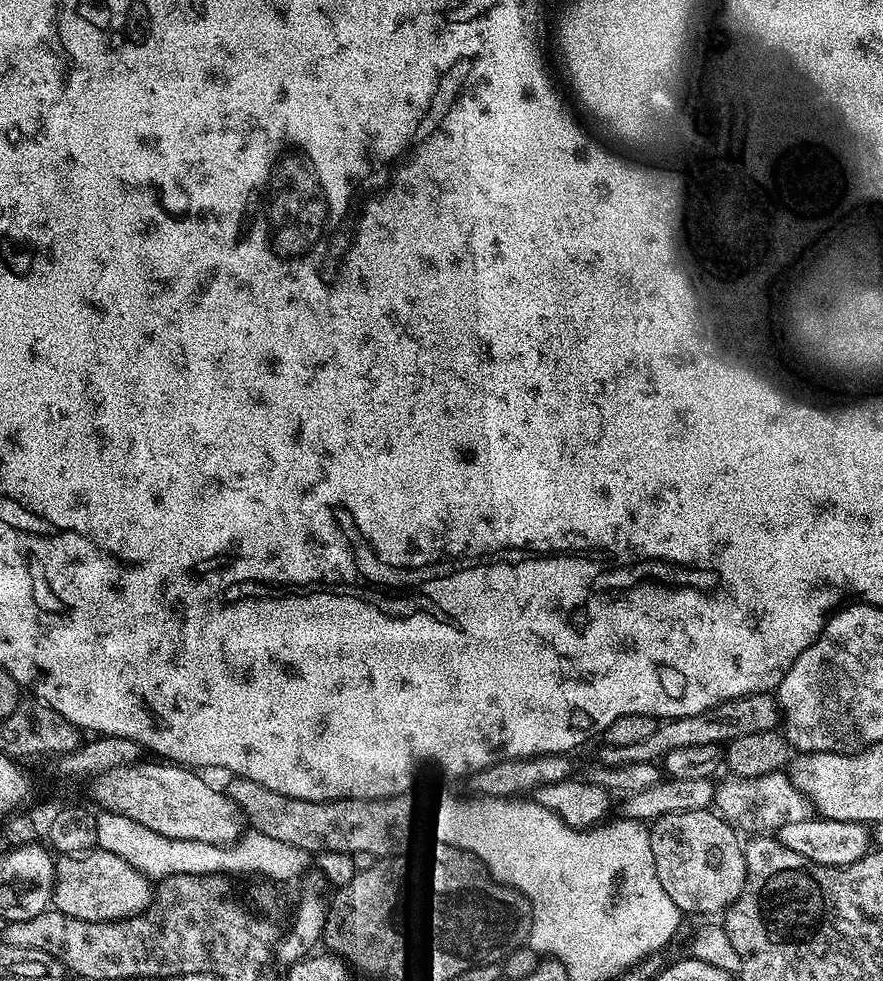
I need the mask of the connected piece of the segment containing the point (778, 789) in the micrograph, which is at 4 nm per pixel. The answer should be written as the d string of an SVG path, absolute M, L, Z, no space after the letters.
M784 770L762 774L758 778L728 778L724 785L721 783L717 787L714 804L719 815L729 824L741 833L752 832L748 834L772 834L782 826L806 822L814 816L812 801L804 796L798 786L794 786L791 775Z

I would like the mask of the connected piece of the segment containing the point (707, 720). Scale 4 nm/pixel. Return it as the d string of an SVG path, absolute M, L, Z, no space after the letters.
M755 692L749 696L739 696L733 700L722 702L710 710L702 710L702 714L690 714L673 720L660 720L656 725L654 734L648 735L644 740L631 746L614 746L609 744L601 747L601 765L610 768L619 768L621 764L637 764L638 762L663 761L670 750L679 750L685 746L723 745L734 738L743 738L745 734L758 734L770 732L778 724L778 706L773 697L767 692Z

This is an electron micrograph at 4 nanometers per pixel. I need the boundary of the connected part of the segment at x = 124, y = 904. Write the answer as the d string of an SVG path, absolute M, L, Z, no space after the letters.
M101 848L89 852L64 854L56 860L56 881L52 891L55 911L82 918L82 922L114 922L138 916L152 904L154 884L143 876L126 858Z

